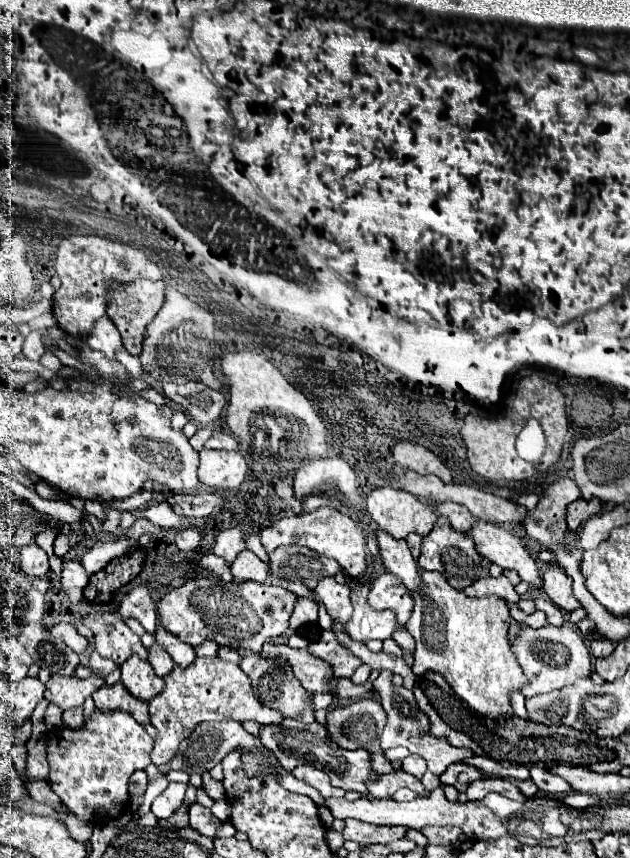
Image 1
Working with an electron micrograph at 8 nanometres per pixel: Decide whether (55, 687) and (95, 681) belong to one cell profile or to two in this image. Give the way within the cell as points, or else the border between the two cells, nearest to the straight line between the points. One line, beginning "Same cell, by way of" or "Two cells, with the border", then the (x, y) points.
Same cell, by way of (60, 680), (87, 683)

